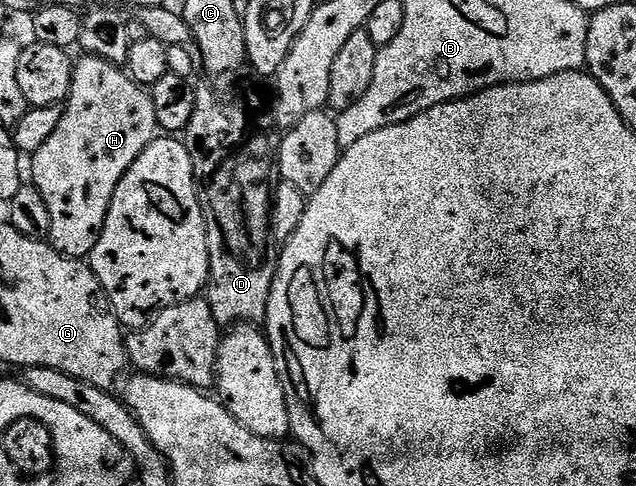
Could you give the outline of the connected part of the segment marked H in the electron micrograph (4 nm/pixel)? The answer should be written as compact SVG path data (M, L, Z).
M82 55L73 65L73 81L71 82L71 90L69 98L65 101L63 107L65 113L59 122L59 127L55 129L55 134L51 134L51 138L47 138L47 142L43 142L43 146L39 146L39 150L32 153L33 160L33 180L32 187L39 190L39 194L43 194L43 202L47 202L47 210L51 214L51 230L47 237L48 243L52 244L53 249L60 252L62 256L72 256L74 258L87 258L95 250L95 242L99 242L99 234L105 225L107 218L107 210L111 206L111 198L115 194L115 186L119 186L119 182L123 178L123 174L131 166L131 162L135 162L135 158L139 158L139 154L143 154L143 150L158 135L157 119L155 118L155 106L153 105L153 97L142 85L137 84L129 77L128 71L124 67L107 62L98 56Z

